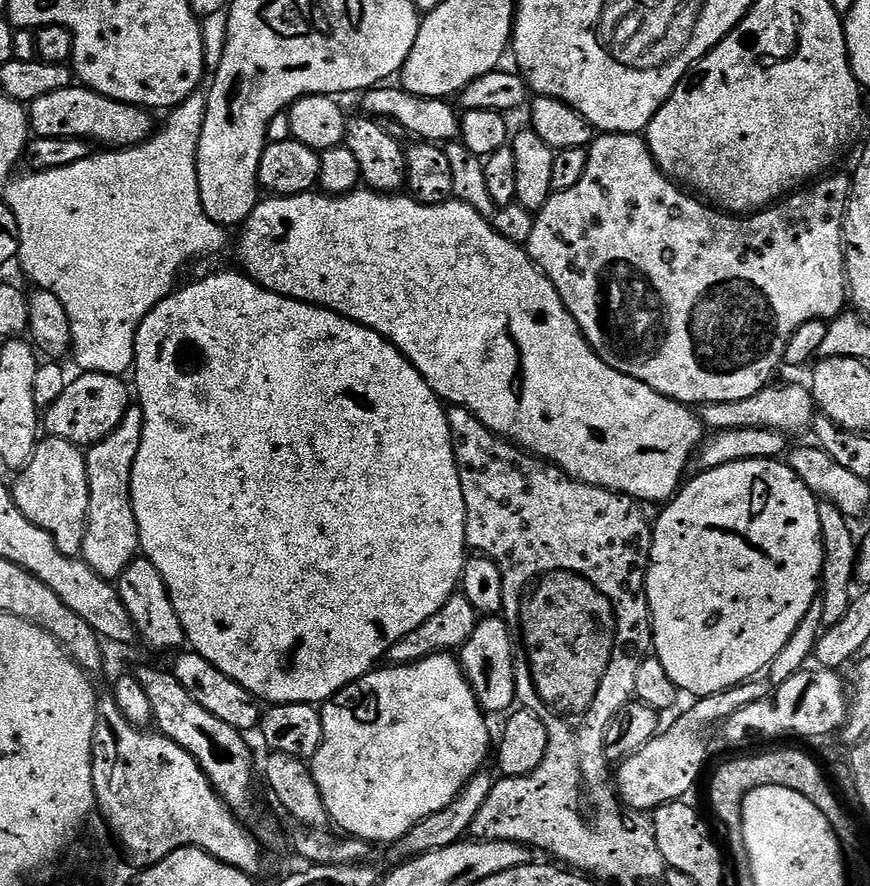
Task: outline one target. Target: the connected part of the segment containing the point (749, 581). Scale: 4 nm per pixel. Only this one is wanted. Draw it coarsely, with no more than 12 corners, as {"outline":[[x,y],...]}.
{"outline":[[779,459],[654,520],[654,655],[699,698],[761,675],[821,591]]}

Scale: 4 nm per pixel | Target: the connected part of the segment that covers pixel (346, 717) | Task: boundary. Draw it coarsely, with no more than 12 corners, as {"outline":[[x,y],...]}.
{"outline":[[455,655],[320,708],[329,821],[388,846],[489,759]]}

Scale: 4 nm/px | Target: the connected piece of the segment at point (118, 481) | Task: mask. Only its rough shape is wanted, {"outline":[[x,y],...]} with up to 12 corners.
{"outline":[[139,406],[86,452],[82,558],[113,582],[140,552]]}

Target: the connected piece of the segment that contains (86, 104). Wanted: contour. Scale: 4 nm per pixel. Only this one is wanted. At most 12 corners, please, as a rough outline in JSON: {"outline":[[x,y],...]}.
{"outline":[[83,86],[42,94],[30,128],[135,148],[153,113]]}

